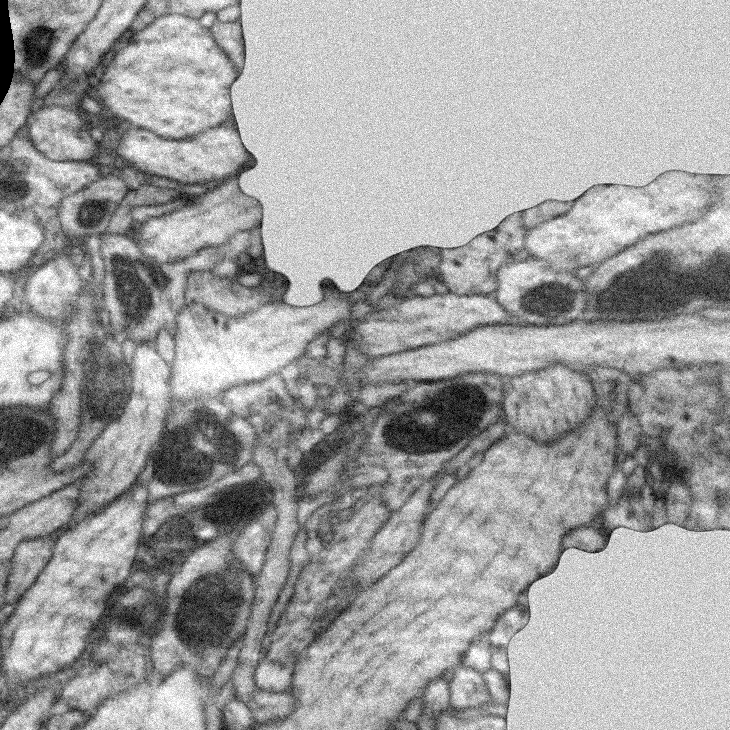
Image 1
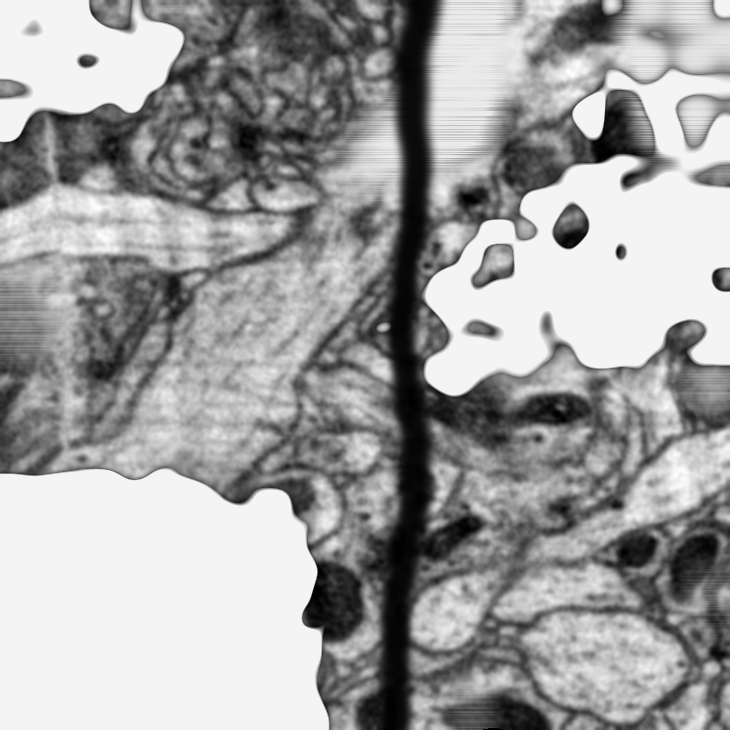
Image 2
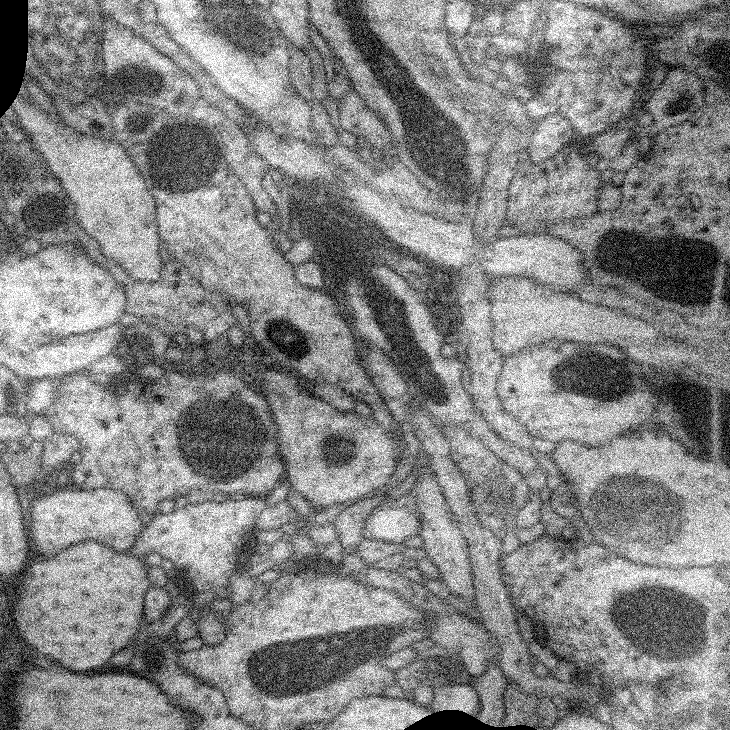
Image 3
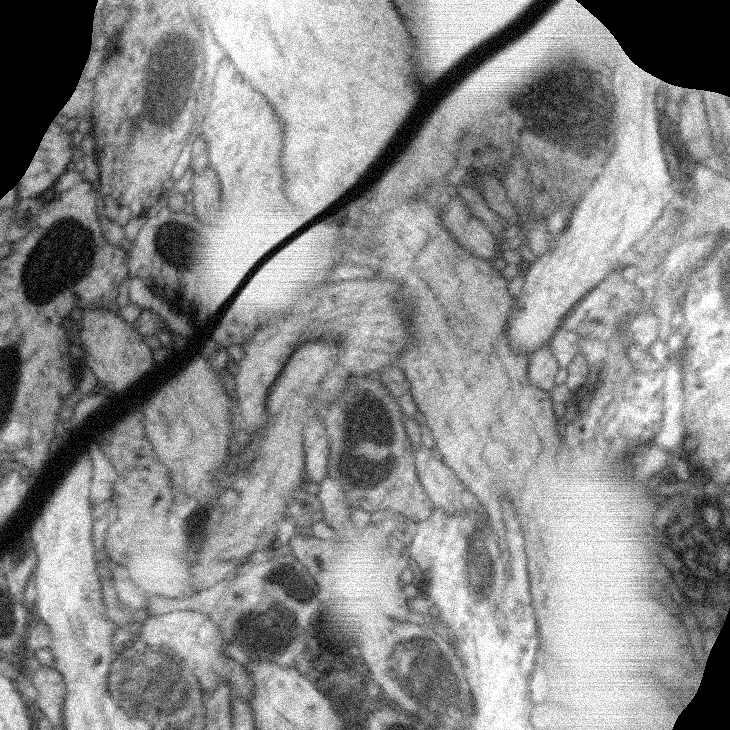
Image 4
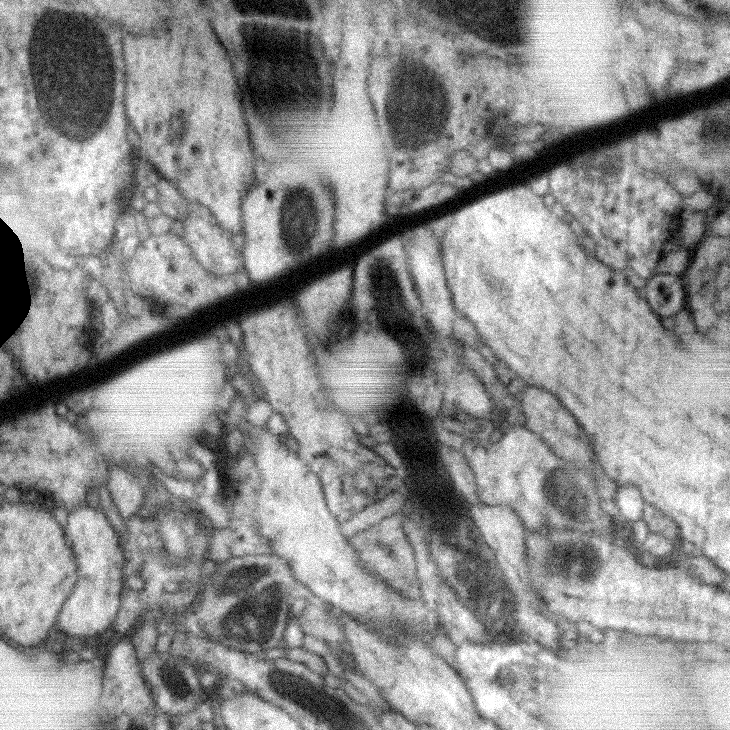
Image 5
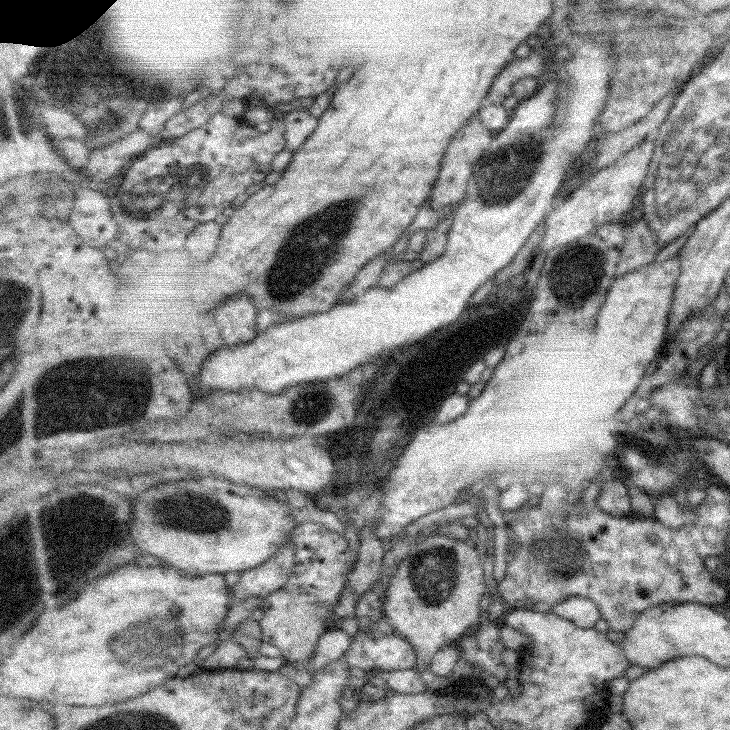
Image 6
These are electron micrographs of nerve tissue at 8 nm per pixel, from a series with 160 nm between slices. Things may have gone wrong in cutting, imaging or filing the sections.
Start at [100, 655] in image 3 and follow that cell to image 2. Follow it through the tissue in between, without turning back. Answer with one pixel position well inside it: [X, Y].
[612, 664]

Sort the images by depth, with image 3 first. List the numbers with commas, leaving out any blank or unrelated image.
3, 6, 5, 1, 4, 2

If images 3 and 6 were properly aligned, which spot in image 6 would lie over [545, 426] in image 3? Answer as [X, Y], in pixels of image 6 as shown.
[227, 562]

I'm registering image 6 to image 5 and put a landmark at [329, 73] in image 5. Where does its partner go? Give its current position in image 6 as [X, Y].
[73, 485]

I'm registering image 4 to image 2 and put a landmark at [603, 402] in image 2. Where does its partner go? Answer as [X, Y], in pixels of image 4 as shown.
[178, 584]

